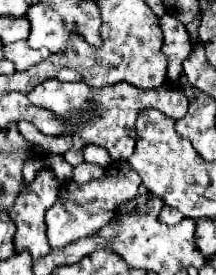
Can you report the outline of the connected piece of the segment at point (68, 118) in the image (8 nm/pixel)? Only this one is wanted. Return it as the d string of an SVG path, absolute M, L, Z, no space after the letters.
M52 78L38 84L28 94L28 98L34 106L50 108L52 112L62 116L68 126L74 126L78 130L76 134L68 136L44 136L32 123L20 121L18 129L26 140L30 140L30 144L38 144L40 148L44 148L46 154L62 154L68 150L80 150L88 144L96 144L106 148L112 160L128 160L128 156L134 152L136 142L128 136L128 130L134 128L134 120L144 108L156 108L174 120L182 118L188 110L188 98L184 96L184 92L168 84L162 84L152 90L138 90L126 82L118 82L106 88L92 88L86 82L62 84Z

